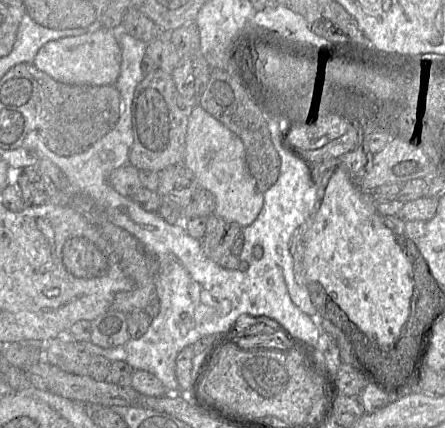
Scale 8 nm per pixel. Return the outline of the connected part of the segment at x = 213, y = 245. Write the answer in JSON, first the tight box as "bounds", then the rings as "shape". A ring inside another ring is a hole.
{"bounds":[200,214,243,270],"shape":[[[216,214],[208,217],[206,230],[200,239],[205,255],[227,270],[238,269],[240,259],[232,254],[231,248],[243,227]]]}

